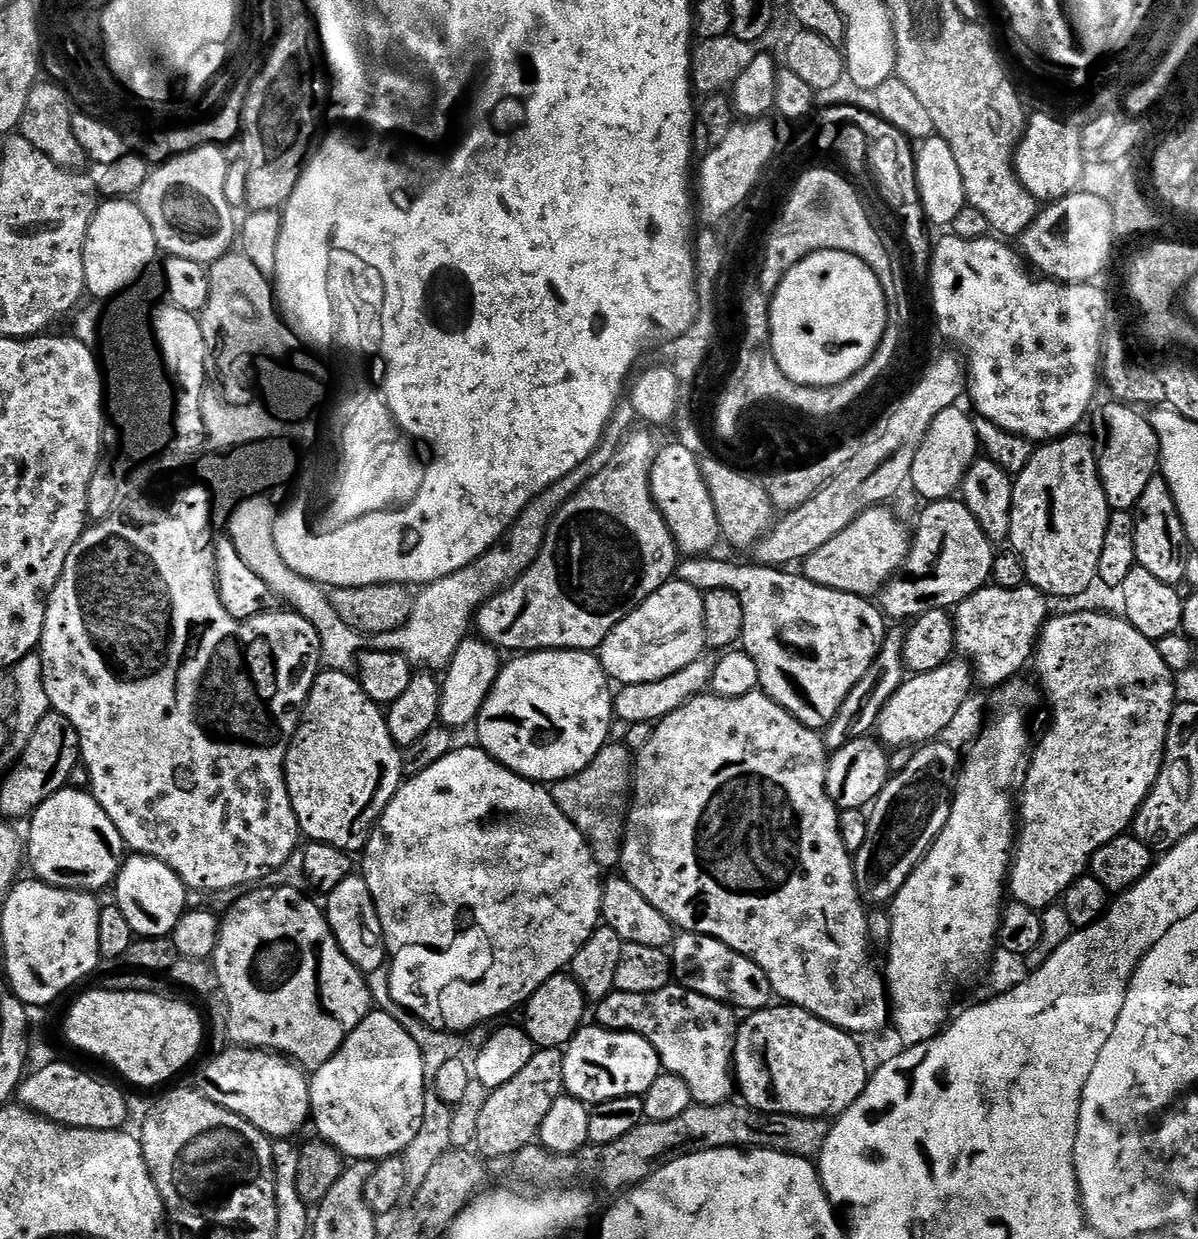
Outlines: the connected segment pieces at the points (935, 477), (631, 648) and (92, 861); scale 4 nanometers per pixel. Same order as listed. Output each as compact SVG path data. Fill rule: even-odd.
M957 405L940 411L934 422L927 428L918 450L915 451L909 485L917 493L919 499L932 503L949 499L961 483L971 465L980 454L978 434L975 421Z
M673 578L661 583L658 591L650 594L650 598L643 600L631 614L622 618L622 622L618 622L618 626L614 626L614 630L610 630L607 638L600 643L598 649L600 665L608 671L609 677L620 686L658 682L660 679L677 674L683 667L705 655L706 645L704 643L704 623L702 622L703 601L703 595L699 590L694 586L686 586L686 582Z
M65 786L36 808L29 819L30 828L26 832L26 856L32 866L33 875L48 885L56 888L85 891L93 894L108 887L115 881L126 854L126 845L110 821L110 816L92 796L91 791Z

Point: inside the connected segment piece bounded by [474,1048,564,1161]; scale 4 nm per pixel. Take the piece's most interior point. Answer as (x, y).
(513, 1115)

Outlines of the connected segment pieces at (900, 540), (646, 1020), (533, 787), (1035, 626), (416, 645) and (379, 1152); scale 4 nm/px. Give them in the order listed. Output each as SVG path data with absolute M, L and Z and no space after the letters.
M891 507L867 508L858 518L854 518L854 522L850 522L850 526L846 526L846 530L842 530L842 534L834 534L826 546L814 550L814 554L802 561L802 575L828 589L872 598L895 572L899 572L909 547L909 529Z
M673 982L650 994L626 994L613 990L608 996L601 998L595 1008L595 1023L599 1027L611 1028L614 1032L633 1032L646 1038L646 1042L650 1042L650 1046L654 1046L658 1054L661 1069L686 1081L695 1103L727 1104L733 1099L733 1048L736 1047L738 1017L736 1018L737 1013L732 1005L723 1004L714 998L706 998L679 982Z
M460 748L450 751L440 761L434 762L417 776L409 776L401 783L394 798L386 806L377 826L372 829L372 837L364 847L362 875L373 896L377 918L384 935L384 945L390 957L388 985L394 1002L408 1012L413 1012L422 1023L439 1032L464 1034L467 1028L476 1028L495 1016L504 1016L511 1008L519 1009L551 976L561 975L571 965L573 958L582 950L587 940L602 924L603 906L602 869L592 856L588 843L580 831L558 810L552 801L551 791L543 783L527 780L504 768L483 748Z
M1024 582L1014 589L1004 589L995 586L979 588L970 598L957 604L954 609L954 623L956 625L956 648L970 661L975 679L984 688L999 689L1001 686L1017 679L1024 667L1029 667L1036 650L1036 641L1040 638L1040 629L1049 619L1049 597L1031 584Z
M527 515L516 519L515 524L505 532L502 539L490 550L486 550L482 558L470 562L470 566L438 582L423 585L415 593L413 610L404 627L375 637L375 647L400 652L413 665L423 666L428 670L447 669L460 641L469 635L474 617L481 606L491 596L497 596L503 588L513 584L535 562L536 555L540 553L541 541L537 537L536 540L532 537L528 519Z
M372 1010L354 1031L348 1033L340 1049L338 1049L324 1065L311 1073L308 1086L310 1090L310 1102L312 1103L310 1120L313 1125L316 1123L316 1128L320 1131L317 1132L319 1139L325 1140L328 1144L335 1146L336 1149L339 1150L341 1156L347 1158L349 1161L371 1160L373 1162L379 1162L391 1156L400 1156L404 1149L410 1146L410 1142L414 1142L414 1138L422 1126L425 1087L424 1059L418 1050L418 1042L414 1042L414 1038L410 1038L410 1034L406 1034L406 1030L402 1030L402 1026L390 1014L379 1010Z

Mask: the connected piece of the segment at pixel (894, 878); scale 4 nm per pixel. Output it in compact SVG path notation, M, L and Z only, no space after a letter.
M937 738L929 743L919 745L906 770L889 779L882 794L871 805L868 819L868 833L862 848L854 854L856 870L856 886L860 890L860 898L868 906L887 905L902 890L902 886L910 878L910 874L920 865L924 855L932 848L932 843L946 826L952 809L952 793L954 778L959 777L962 767L962 756L955 752L943 739Z

